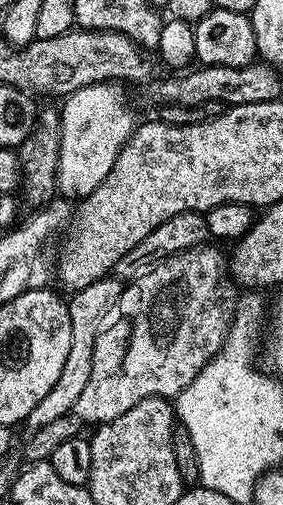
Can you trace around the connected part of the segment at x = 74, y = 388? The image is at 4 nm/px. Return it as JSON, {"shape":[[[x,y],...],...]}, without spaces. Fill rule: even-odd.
{"shape":[[[107,276],[96,284],[88,284],[88,288],[73,291],[71,298],[74,299],[69,299],[68,302],[72,316],[72,348],[64,360],[64,368],[60,371],[56,384],[48,388],[44,400],[40,400],[40,404],[36,404],[36,408],[32,408],[32,412],[26,417],[27,427],[37,428],[44,424],[52,424],[52,420],[60,420],[73,411],[76,400],[80,400],[80,392],[84,392],[84,387],[88,384],[88,376],[92,376],[92,356],[100,327],[103,325],[102,317],[110,309],[113,311],[117,307],[123,289],[123,283],[117,277]]]}

